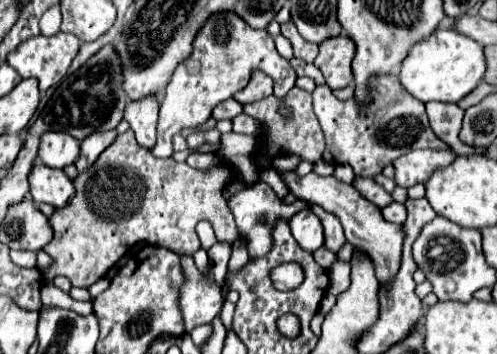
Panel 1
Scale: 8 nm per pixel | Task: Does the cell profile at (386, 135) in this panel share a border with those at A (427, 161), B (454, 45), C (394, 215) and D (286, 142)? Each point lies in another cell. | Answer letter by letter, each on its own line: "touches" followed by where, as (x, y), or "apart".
A: touches (401, 155)
B: touches (407, 91)
C: apart
D: touches (319, 124)

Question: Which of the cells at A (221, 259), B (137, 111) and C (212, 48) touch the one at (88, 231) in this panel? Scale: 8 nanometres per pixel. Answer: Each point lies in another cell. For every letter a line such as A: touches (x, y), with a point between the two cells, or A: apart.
A: touches (224, 241)
B: touches (137, 141)
C: touches (159, 157)

